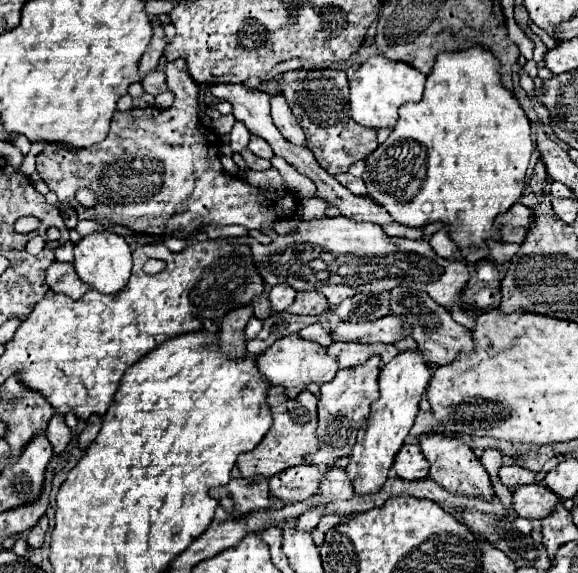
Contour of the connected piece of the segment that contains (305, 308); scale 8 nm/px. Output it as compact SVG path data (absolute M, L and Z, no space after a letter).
M298 292L294 304L286 310L290 314L312 314L318 316L328 310L328 302L320 292Z

